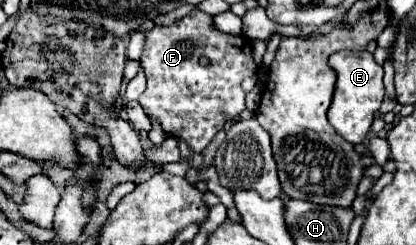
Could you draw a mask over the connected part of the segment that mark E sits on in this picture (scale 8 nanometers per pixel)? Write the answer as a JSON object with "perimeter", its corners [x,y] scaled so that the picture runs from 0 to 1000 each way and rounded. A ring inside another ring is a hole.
{"perimeter":[[[839,200],[796,224],[791,265],[810,306],[800,420],[791,437],[791,502],[839,584],[868,584],[882,559],[901,461],[911,453],[925,396],[921,273],[901,257],[887,208],[839,208]]]}

